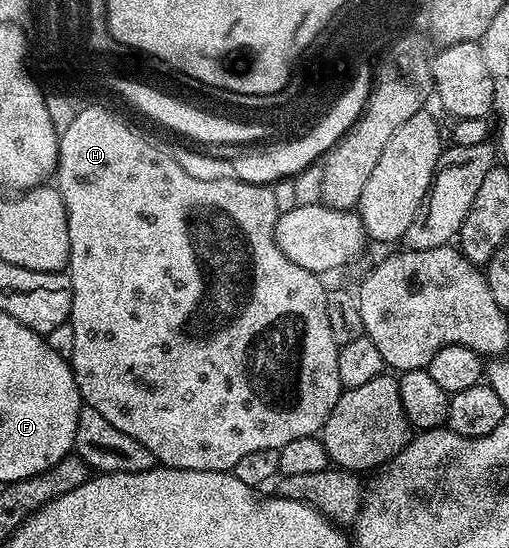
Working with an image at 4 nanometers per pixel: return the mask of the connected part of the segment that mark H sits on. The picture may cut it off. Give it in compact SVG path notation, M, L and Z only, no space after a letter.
M84 105L85 113L79 114L75 119L74 126L70 130L61 130L59 134L59 165L57 167L57 189L67 213L67 227L69 228L69 260L67 261L66 273L71 279L71 317L69 323L73 328L73 350L69 357L71 371L75 377L75 383L79 389L80 399L86 405L97 408L113 428L121 428L121 432L129 432L133 440L141 440L149 452L153 452L156 463L160 466L172 466L174 470L196 470L197 472L228 472L234 471L237 460L249 456L249 452L261 452L262 450L280 450L289 440L301 440L301 436L316 437L322 431L325 420L329 420L329 412L333 412L333 404L337 404L344 387L338 378L338 358L340 345L333 340L333 331L329 328L329 315L325 312L325 300L327 299L328 287L323 286L324 279L320 275L301 268L301 264L293 264L289 260L275 239L275 225L280 213L277 208L277 200L273 200L271 186L258 186L241 182L234 176L227 178L198 178L195 174L183 170L179 162L174 162L167 154L162 154L151 142L146 142L133 127L127 122L122 122L111 110L103 106Z

